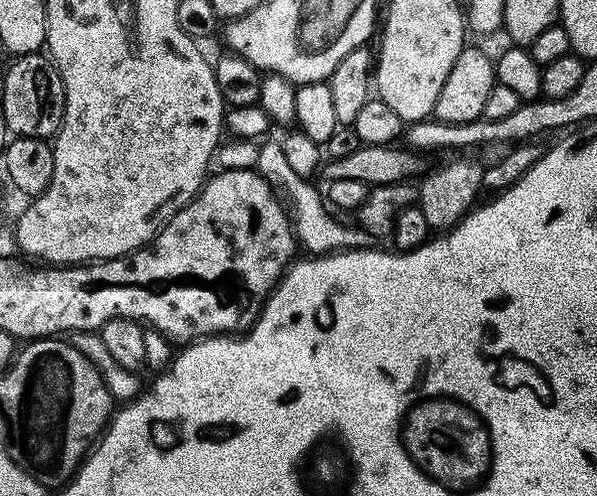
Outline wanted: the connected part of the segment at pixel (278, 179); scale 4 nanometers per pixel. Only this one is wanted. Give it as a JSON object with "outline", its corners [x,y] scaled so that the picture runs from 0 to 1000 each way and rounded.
{"outline":[[[442,282],[436,290],[429,341],[439,357],[447,359],[456,369],[459,379],[474,383],[474,389],[477,381],[491,417],[487,438],[499,488],[508,494],[518,490],[519,498],[524,500],[519,504],[531,510],[544,510],[568,500],[620,500],[628,482],[601,458],[588,462],[564,446],[551,429],[554,425],[548,419],[539,387],[536,393],[533,381],[524,373],[526,367],[497,355],[482,331],[469,286],[451,282]]]}

